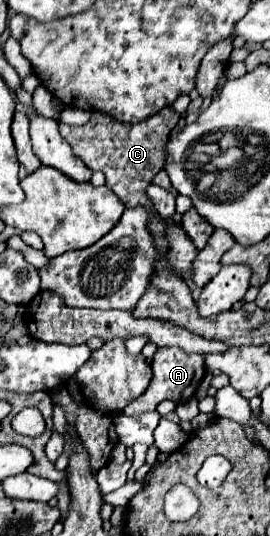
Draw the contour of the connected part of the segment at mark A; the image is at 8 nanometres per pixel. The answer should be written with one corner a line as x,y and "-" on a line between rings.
177,347
157,349
151,367
153,367
153,381
151,381
151,385
147,387
147,391
145,391
141,397
137,397
135,401
131,401
131,403
123,409
125,415
139,415
139,413
155,411
155,407
157,407
161,401
165,401
165,399
171,399
171,401
175,401
175,403
185,403
185,401
189,401
189,399
195,395
195,391
197,391
201,379
203,379
205,373
207,373
207,369
205,369
205,357
203,357
203,355
187,355
187,353
183,353
181,349
177,349

